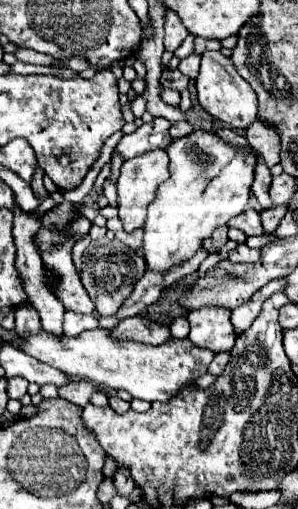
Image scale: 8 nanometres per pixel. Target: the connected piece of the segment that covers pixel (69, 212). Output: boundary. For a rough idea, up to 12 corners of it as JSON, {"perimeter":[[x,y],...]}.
{"perimeter":[[73,202],[43,214],[33,236],[53,296],[67,312],[95,310],[73,264]]}

